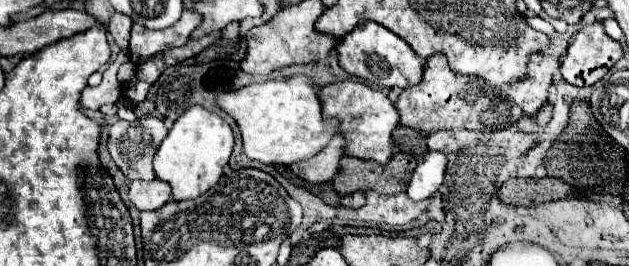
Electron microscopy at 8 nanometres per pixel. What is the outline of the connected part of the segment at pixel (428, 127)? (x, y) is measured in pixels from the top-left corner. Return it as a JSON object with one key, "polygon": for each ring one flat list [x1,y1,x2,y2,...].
{"polygon":[[436,53,426,59,422,81,416,87,408,87,400,93,398,101,394,103,400,115,400,125,412,127,424,135,430,135,440,129,460,129,460,125,468,125,468,97,464,97,464,89,490,89,478,77,464,77,455,74,448,65,448,59,442,53]]}

